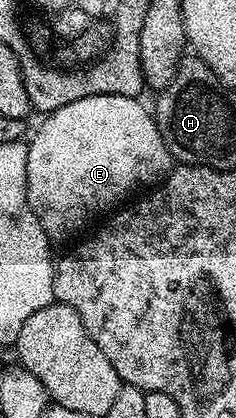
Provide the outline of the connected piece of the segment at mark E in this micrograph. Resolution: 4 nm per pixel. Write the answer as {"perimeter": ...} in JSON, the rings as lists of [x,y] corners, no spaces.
{"perimeter":[[[89,95],[49,112],[43,119],[46,120],[42,128],[35,133],[34,140],[29,140],[26,149],[26,199],[38,218],[38,224],[51,241],[64,238],[66,231],[80,230],[97,215],[105,216],[113,212],[135,193],[161,183],[172,170],[168,145],[164,145],[158,124],[154,122],[147,104],[145,107],[138,99],[119,95]]]}

